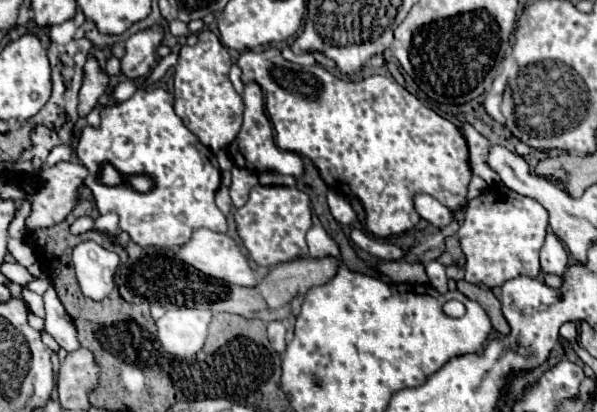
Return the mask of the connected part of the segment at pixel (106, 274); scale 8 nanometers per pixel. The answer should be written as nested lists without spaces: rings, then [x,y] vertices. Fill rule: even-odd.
[[[84,241],[74,247],[74,267],[84,297],[102,301],[114,289],[118,255],[100,247],[94,241]]]

